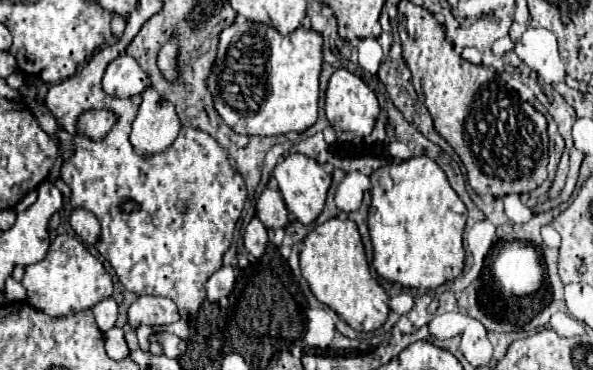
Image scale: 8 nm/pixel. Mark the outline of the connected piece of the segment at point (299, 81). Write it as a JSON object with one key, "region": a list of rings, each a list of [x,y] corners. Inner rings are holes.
{"region":[[[236,18],[236,22],[232,26],[228,26],[222,34],[220,34],[220,46],[218,46],[218,56],[214,62],[214,68],[208,76],[208,88],[212,92],[214,98],[214,108],[218,110],[218,114],[222,116],[222,120],[238,134],[252,134],[252,136],[280,136],[280,134],[288,134],[288,132],[304,132],[306,128],[310,128],[316,118],[318,118],[318,96],[320,96],[320,86],[318,86],[318,78],[320,78],[320,70],[322,70],[322,34],[312,30],[312,28],[296,28],[290,34],[280,34],[276,28],[266,26],[262,22],[250,22],[244,18]]]}

